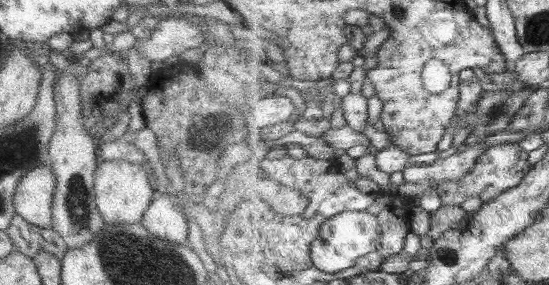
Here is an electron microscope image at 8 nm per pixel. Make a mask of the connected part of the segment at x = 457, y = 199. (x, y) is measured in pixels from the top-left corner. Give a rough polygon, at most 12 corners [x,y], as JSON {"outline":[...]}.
{"outline":[[517,143],[488,147],[459,180],[438,184],[444,207],[494,201],[532,170]]}

